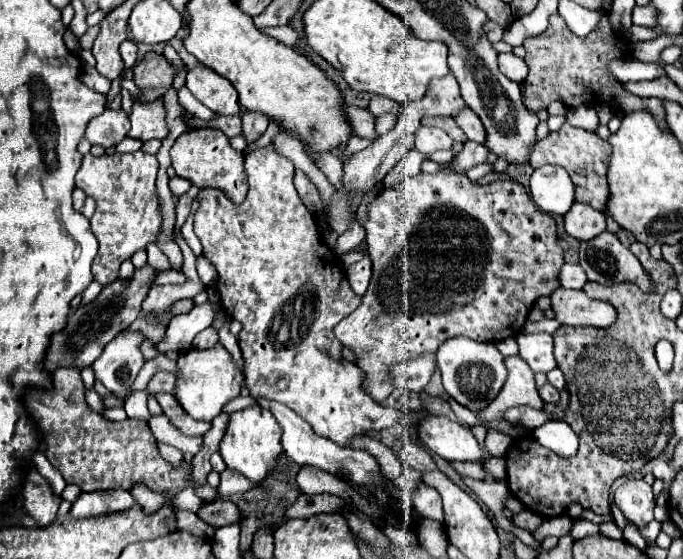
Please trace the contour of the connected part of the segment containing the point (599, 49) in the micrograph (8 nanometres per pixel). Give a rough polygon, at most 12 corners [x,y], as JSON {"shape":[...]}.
{"shape":[[559,15],[525,41],[525,105],[605,101],[647,109],[667,129],[661,99],[621,89],[607,63],[615,35],[575,37]]}

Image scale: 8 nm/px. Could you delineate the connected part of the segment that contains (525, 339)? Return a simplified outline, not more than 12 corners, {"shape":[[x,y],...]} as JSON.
{"shape":[[521,333],[519,355],[533,373],[557,367],[553,335]]}

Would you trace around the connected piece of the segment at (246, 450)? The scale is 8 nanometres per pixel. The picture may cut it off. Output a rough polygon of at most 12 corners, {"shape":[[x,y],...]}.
{"shape":[[259,405],[231,413],[227,469],[265,481],[283,453],[277,419]]}

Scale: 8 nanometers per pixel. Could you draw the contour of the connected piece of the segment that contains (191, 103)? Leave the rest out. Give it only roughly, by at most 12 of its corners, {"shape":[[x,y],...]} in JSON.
{"shape":[[183,86],[178,102],[194,117],[212,120],[216,114]]}

